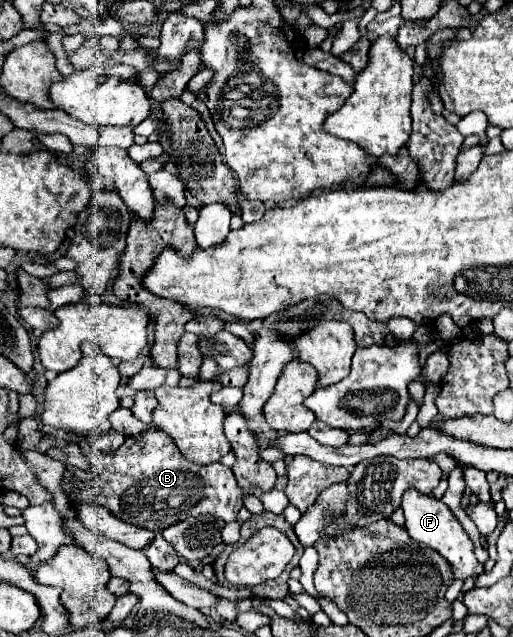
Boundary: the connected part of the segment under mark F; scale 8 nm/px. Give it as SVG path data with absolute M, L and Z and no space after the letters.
M407 488L403 494L403 502L401 508L405 512L405 528L409 532L409 536L419 542L425 544L427 548L435 550L437 554L441 554L449 564L453 564L453 572L455 578L469 578L469 576L479 576L483 574L483 564L477 562L475 554L473 554L473 542L469 538L469 534L463 530L463 526L459 524L459 520L453 516L451 508L437 500L431 494L421 494L417 488Z

